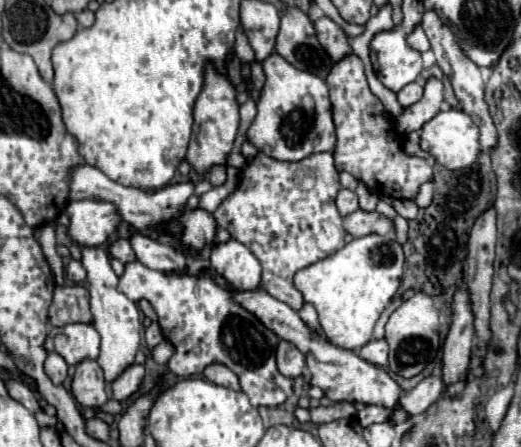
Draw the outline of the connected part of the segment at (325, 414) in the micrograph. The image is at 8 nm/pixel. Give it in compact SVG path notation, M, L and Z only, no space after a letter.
M337 402L331 406L311 408L311 422L325 424L325 422L333 422L339 418L353 418L355 414L357 414L357 410L355 410L353 402Z

